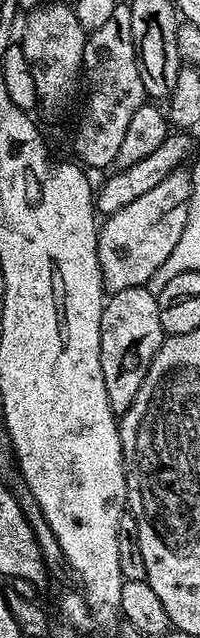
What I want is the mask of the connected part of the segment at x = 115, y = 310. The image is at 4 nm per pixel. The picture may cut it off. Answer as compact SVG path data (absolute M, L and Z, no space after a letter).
M148 286L128 287L114 291L106 298L101 314L101 336L99 337L99 361L103 365L103 385L107 385L107 401L113 414L120 417L131 409L155 353L166 338L163 325L159 325L159 305L154 292Z

